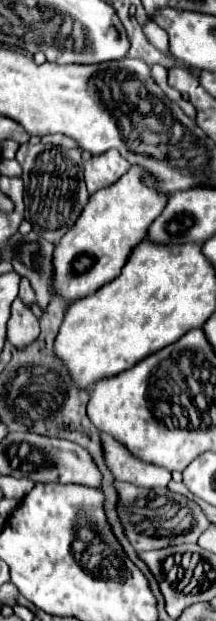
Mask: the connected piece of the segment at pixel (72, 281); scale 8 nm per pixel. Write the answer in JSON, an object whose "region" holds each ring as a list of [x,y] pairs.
{"region":[[[131,166],[113,186],[91,194],[81,218],[77,218],[55,248],[53,292],[71,304],[117,278],[133,248],[147,236],[151,222],[163,212],[165,202],[165,194],[157,194],[153,186],[141,182],[141,170],[137,166]]]}

